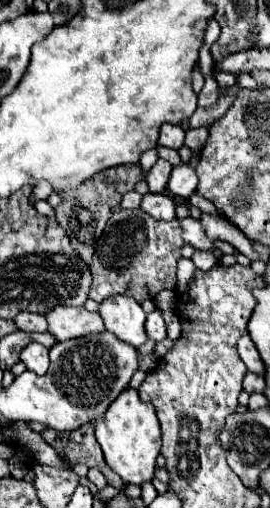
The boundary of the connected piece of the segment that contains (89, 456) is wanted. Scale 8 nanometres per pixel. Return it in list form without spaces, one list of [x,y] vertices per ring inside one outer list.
[[[85,423],[83,427],[75,431],[53,431],[47,429],[43,433],[43,439],[57,451],[63,453],[71,463],[83,463],[87,467],[97,467],[105,479],[107,485],[113,485],[115,489],[123,491],[127,485],[119,479],[119,475],[107,467],[103,459],[103,451],[95,439],[93,423]]]

